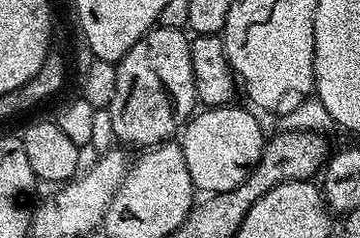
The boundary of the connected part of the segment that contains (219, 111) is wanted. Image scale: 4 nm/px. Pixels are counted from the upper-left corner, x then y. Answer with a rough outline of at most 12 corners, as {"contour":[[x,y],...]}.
{"contour":[[215,106],[180,134],[199,191],[223,194],[258,162],[262,126]]}

